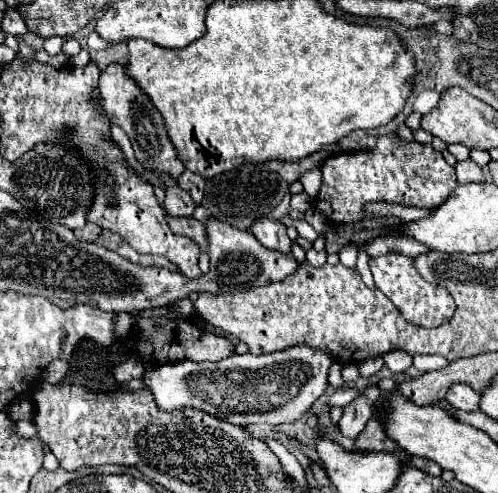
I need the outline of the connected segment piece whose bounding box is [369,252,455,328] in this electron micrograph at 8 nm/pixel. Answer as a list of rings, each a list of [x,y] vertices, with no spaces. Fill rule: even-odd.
[[[387,252],[383,256],[371,258],[369,260],[369,268],[373,272],[375,278],[375,286],[387,296],[391,298],[391,302],[399,308],[399,312],[413,324],[417,326],[425,326],[425,328],[435,328],[447,320],[451,320],[453,312],[455,312],[455,300],[453,296],[439,288],[437,284],[425,282],[421,278],[421,274],[415,268],[415,258],[411,256],[403,256],[399,252]]]

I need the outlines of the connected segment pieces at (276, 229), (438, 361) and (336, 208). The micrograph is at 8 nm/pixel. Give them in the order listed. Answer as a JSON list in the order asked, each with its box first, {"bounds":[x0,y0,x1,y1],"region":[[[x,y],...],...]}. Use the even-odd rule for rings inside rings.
[{"bounds":[253,220,293,254],"region":[[[259,220],[253,226],[253,234],[255,238],[269,250],[277,250],[281,254],[291,254],[291,246],[293,240],[287,236],[285,226],[279,220]]]},{"bounds":[413,356,447,372],"region":[[[413,356],[413,366],[421,372],[429,372],[447,366],[447,360],[443,356]]]},{"bounds":[315,136,457,224],"region":[[[381,136],[377,138],[377,146],[373,150],[363,152],[341,152],[339,156],[329,156],[323,166],[323,184],[315,198],[315,208],[331,222],[331,224],[355,224],[365,218],[363,208],[371,202],[387,202],[387,204],[401,204],[401,206],[415,206],[415,208],[437,208],[441,206],[449,194],[457,188],[455,168],[449,166],[439,150],[431,144],[419,142],[403,142],[397,136]]]}]

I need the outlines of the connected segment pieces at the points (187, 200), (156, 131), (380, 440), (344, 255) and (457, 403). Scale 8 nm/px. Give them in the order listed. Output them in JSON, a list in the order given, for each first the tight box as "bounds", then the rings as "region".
[{"bounds":[163,178,197,218],"region":[[[163,178],[163,180],[167,180],[167,184],[169,184],[167,198],[165,198],[165,204],[163,204],[167,214],[175,216],[175,218],[179,218],[179,216],[193,216],[193,210],[195,210],[197,204],[191,200],[189,192],[181,190],[177,186],[177,182],[171,182],[171,178]]]},{"bounds":[99,64,185,180],"region":[[[109,64],[103,70],[103,74],[99,78],[99,90],[101,90],[103,108],[107,110],[107,116],[111,118],[113,124],[121,126],[127,132],[127,136],[133,144],[137,162],[145,170],[171,172],[171,178],[177,180],[183,174],[185,166],[183,166],[183,162],[179,162],[175,148],[171,146],[171,140],[167,138],[163,118],[155,110],[155,106],[151,106],[151,100],[147,100],[145,94],[139,90],[139,86],[135,86],[135,82],[131,82],[131,78],[127,78],[127,74],[123,74],[121,64]]]},{"bounds":[353,414,397,452],"region":[[[373,414],[363,434],[359,434],[359,438],[355,440],[353,450],[355,452],[397,452],[397,446],[395,442],[391,442],[391,438],[387,438],[387,434],[383,434],[383,424],[377,418],[377,414]]]},{"bounds":[339,246,357,270],"region":[[[345,246],[345,248],[341,248],[341,252],[339,252],[339,258],[341,258],[341,264],[343,264],[343,266],[347,266],[347,268],[355,270],[357,250],[355,250],[353,246]]]},{"bounds":[445,386,481,412],"region":[[[451,386],[451,390],[445,396],[457,410],[465,410],[465,412],[473,412],[479,410],[479,400],[481,394],[471,390],[471,386]]]}]

